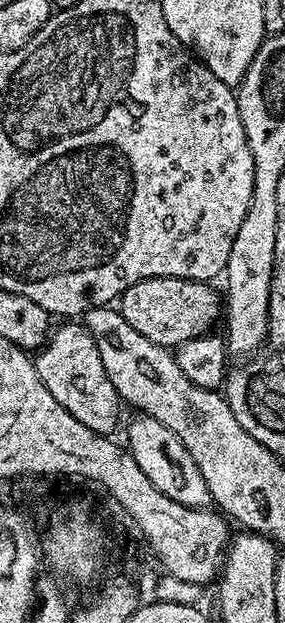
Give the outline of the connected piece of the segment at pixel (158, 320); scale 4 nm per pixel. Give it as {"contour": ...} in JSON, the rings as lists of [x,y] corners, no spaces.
{"contour":[[[143,279],[123,291],[117,307],[125,321],[143,337],[173,349],[187,340],[208,334],[214,328],[213,323],[221,315],[221,297],[212,287],[212,284],[198,279]]]}

